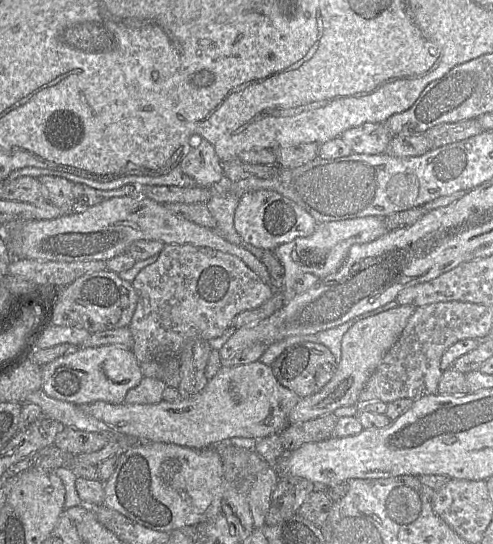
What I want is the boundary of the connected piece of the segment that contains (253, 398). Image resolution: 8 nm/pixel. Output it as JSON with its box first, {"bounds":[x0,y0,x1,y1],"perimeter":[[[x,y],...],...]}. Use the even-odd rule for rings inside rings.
{"bounds":[77,361,299,449],"perimeter":[[[254,361],[221,367],[206,386],[190,398],[157,404],[114,405],[97,401],[77,406],[132,439],[203,449],[233,437],[261,439],[278,434],[289,425],[288,415],[299,400],[293,391],[278,383],[270,366]]]}

